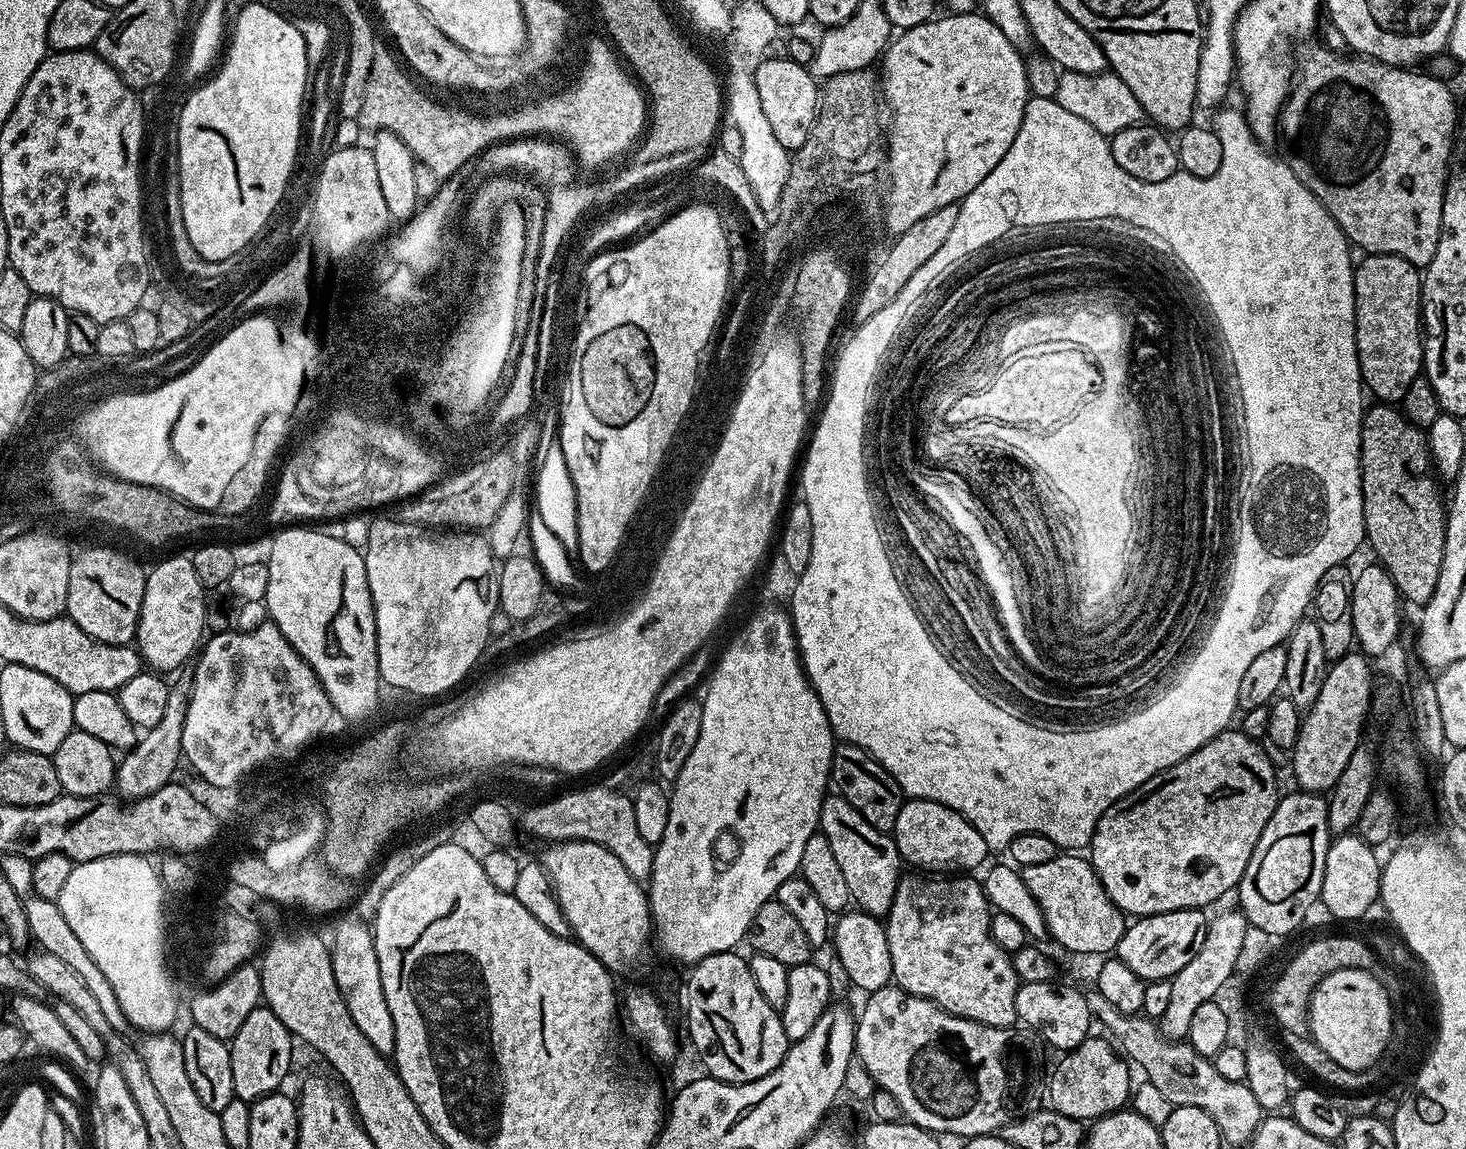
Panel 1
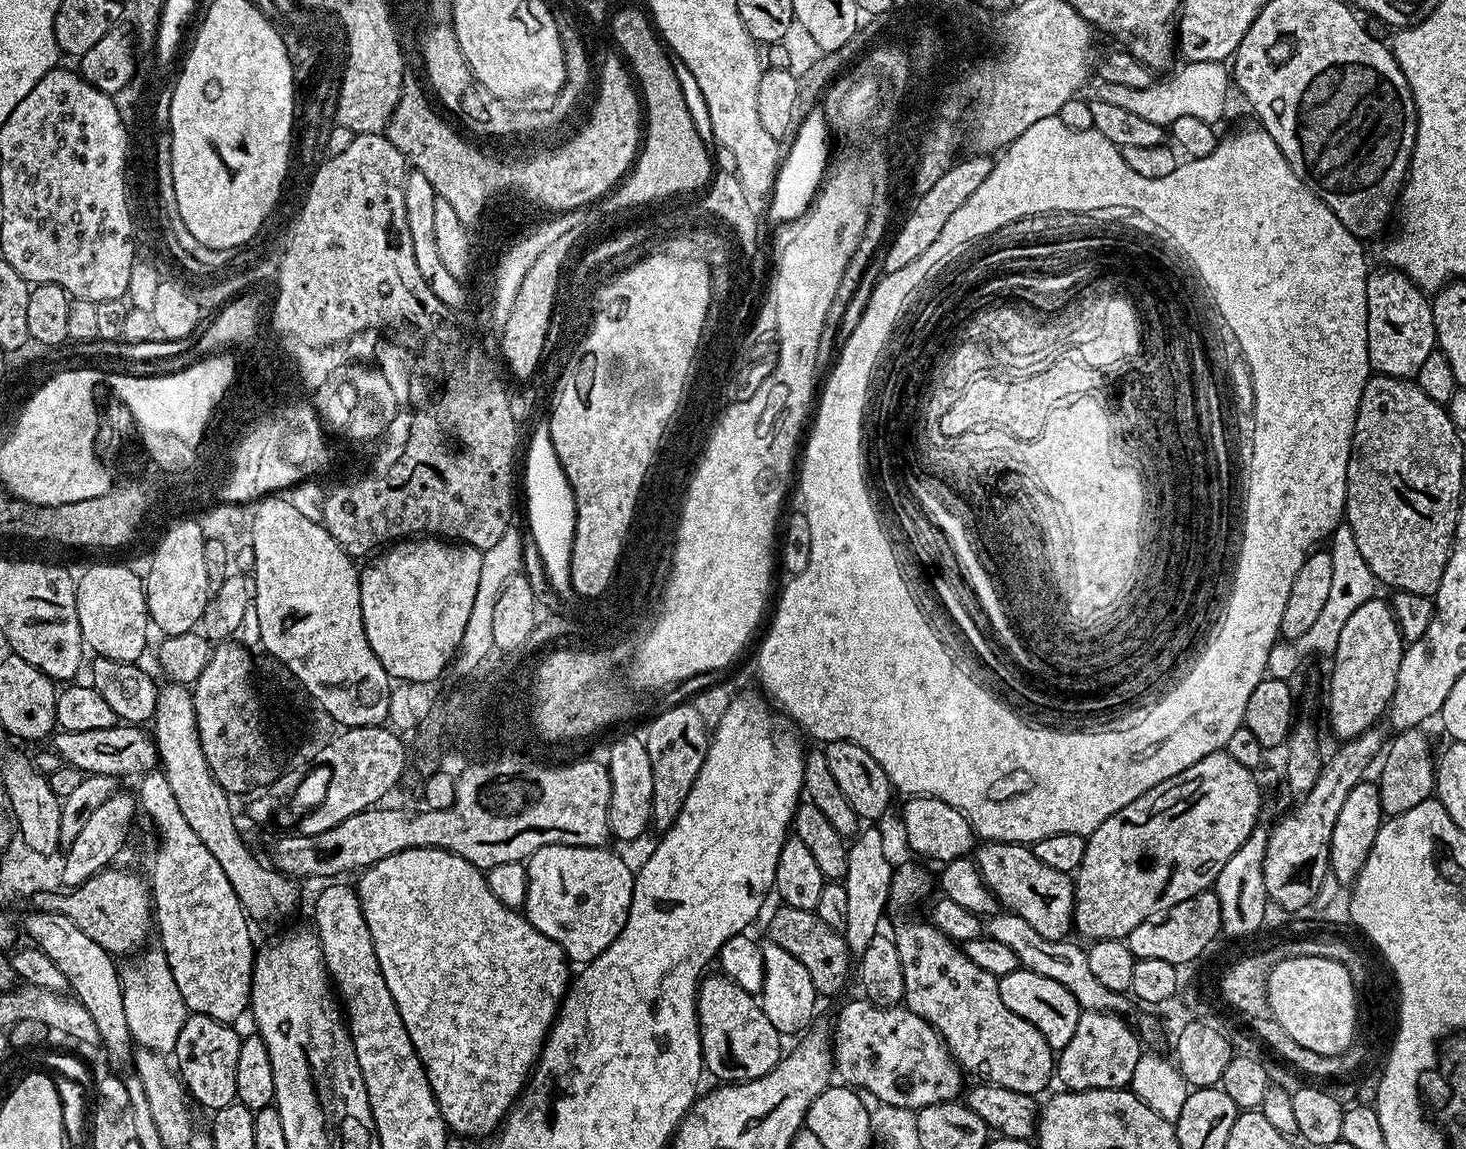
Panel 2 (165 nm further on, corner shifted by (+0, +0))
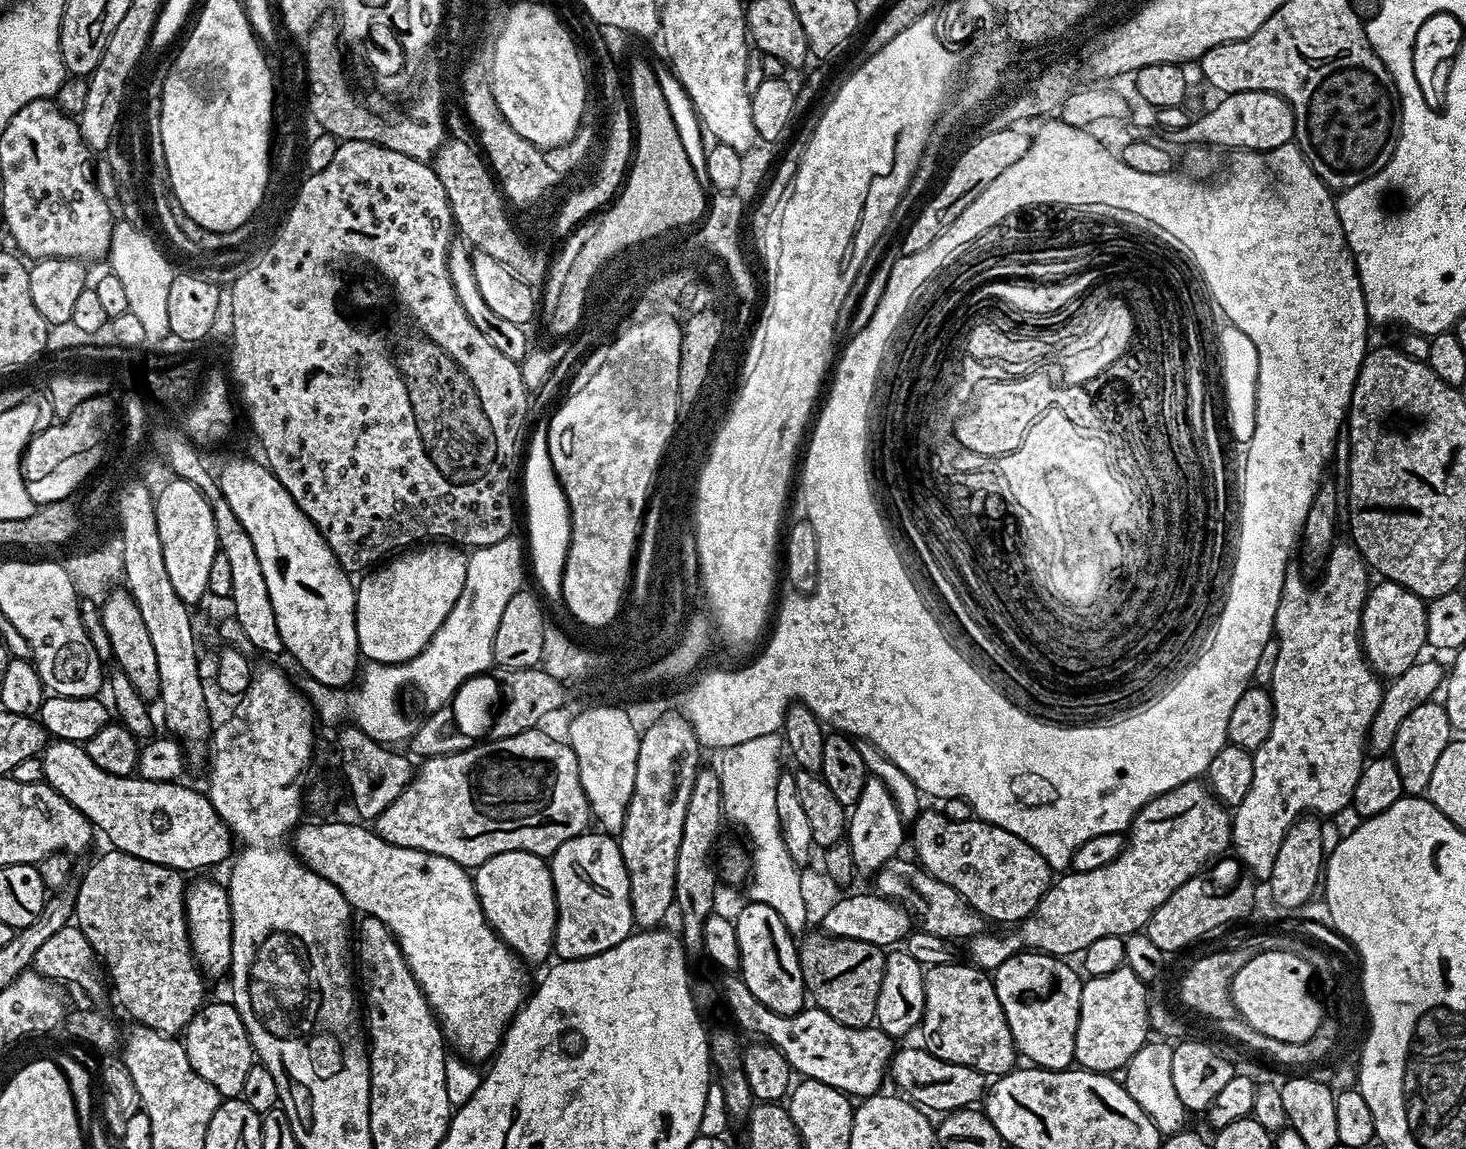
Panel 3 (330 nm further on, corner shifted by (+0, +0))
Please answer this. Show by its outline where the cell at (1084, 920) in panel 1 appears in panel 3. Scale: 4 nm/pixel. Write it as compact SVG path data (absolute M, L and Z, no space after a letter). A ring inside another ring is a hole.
M924 810L917 815L911 825L910 848L911 844L913 850L916 851L917 857L915 856L915 859L924 871L930 873L934 878L938 878L938 882L946 882L946 886L954 886L954 890L958 890L958 894L962 894L962 898L966 898L966 902L970 902L970 906L974 906L974 910L978 910L978 914L982 914L985 921L992 922L992 920L997 920L998 923L1004 924L1000 926L1015 925L1017 922L1026 919L1027 916L1032 915L1036 911L1038 902L1044 897L1046 890L1052 885L1054 879L1054 869L1048 865L1046 858L1042 858L1042 854L1038 854L1038 850L1034 850L1034 846L1030 846L1026 842L1022 842L1022 838L1010 834L1010 830L1002 830L998 826L986 823L984 820L973 818L966 822L954 822L950 818L946 818L943 811L927 812L927 810Z

